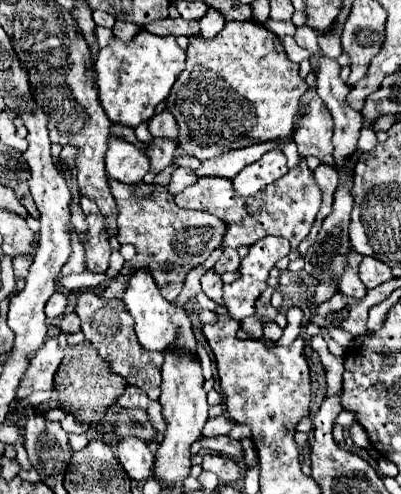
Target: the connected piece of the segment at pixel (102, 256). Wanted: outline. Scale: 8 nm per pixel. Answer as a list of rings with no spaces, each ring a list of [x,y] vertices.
[[[82,197],[82,209],[86,213],[88,231],[84,235],[84,251],[86,251],[86,271],[90,273],[104,273],[108,269],[108,257],[110,257],[110,245],[108,245],[108,233],[104,229],[104,219],[98,209],[98,205]]]

